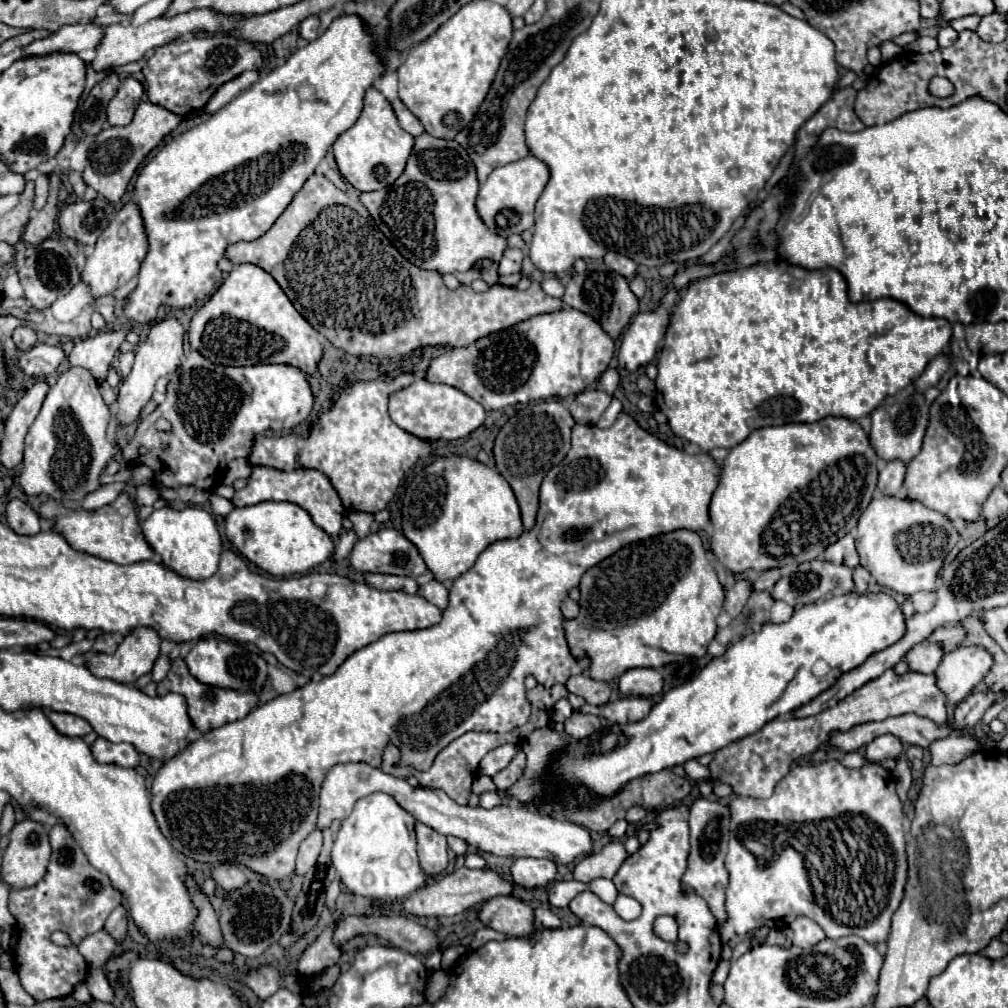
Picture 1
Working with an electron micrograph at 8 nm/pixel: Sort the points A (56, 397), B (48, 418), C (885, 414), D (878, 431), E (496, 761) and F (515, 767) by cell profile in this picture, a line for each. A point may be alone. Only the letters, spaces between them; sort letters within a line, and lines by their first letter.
A B
C D
E
F

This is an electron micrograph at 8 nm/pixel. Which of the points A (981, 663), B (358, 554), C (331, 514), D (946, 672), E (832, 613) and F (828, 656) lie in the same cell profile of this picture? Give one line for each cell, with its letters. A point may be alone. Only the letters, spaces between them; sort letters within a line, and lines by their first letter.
A D
B
C
E F

